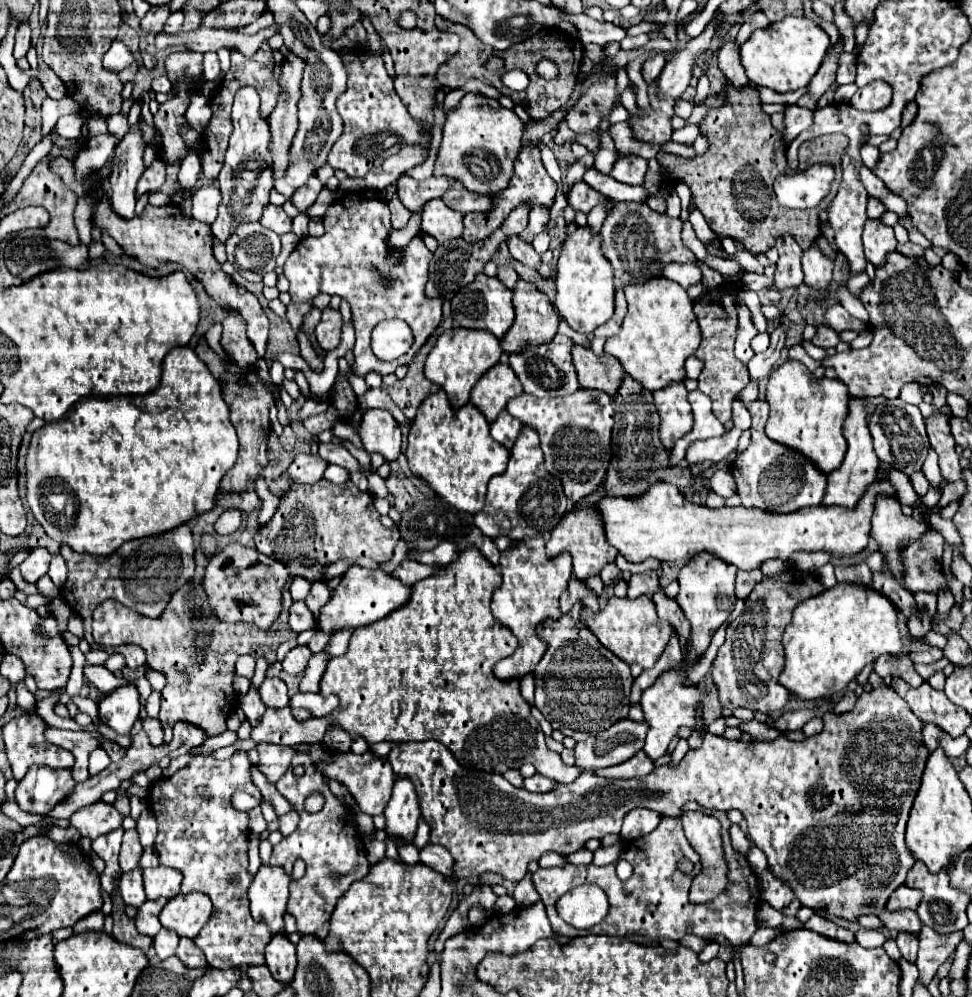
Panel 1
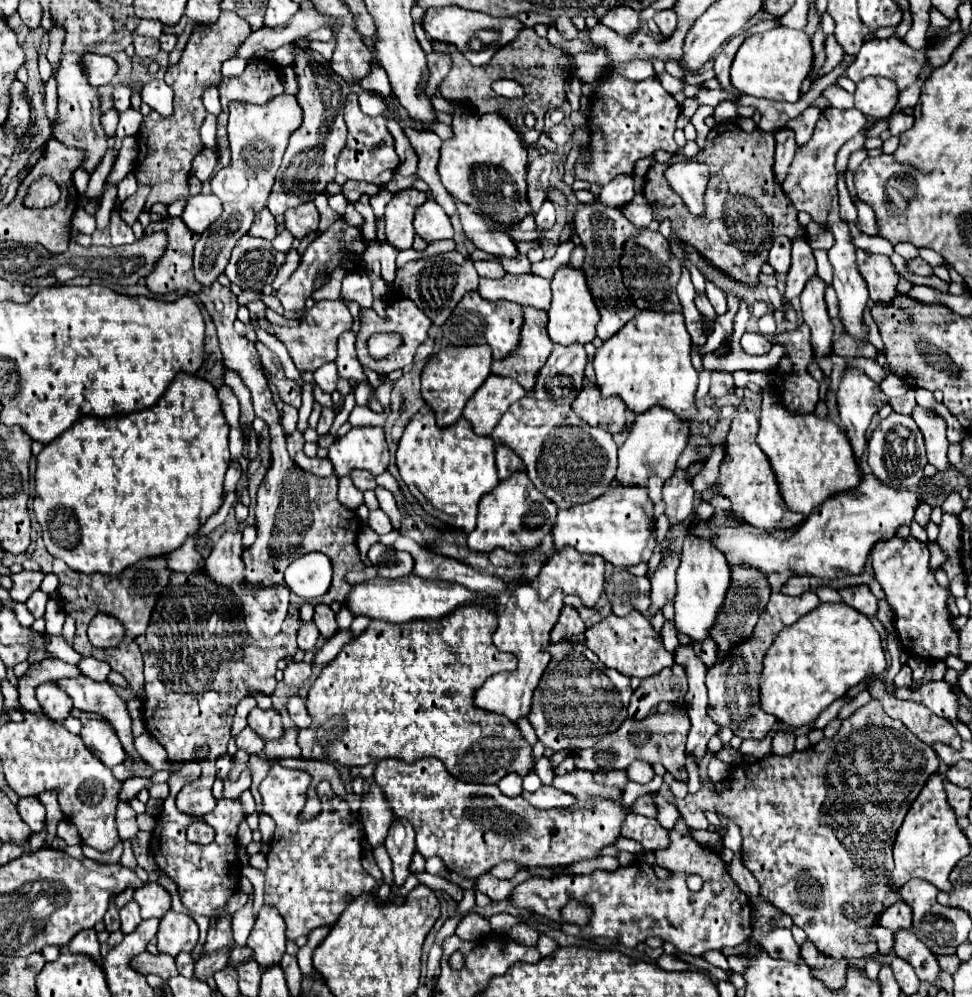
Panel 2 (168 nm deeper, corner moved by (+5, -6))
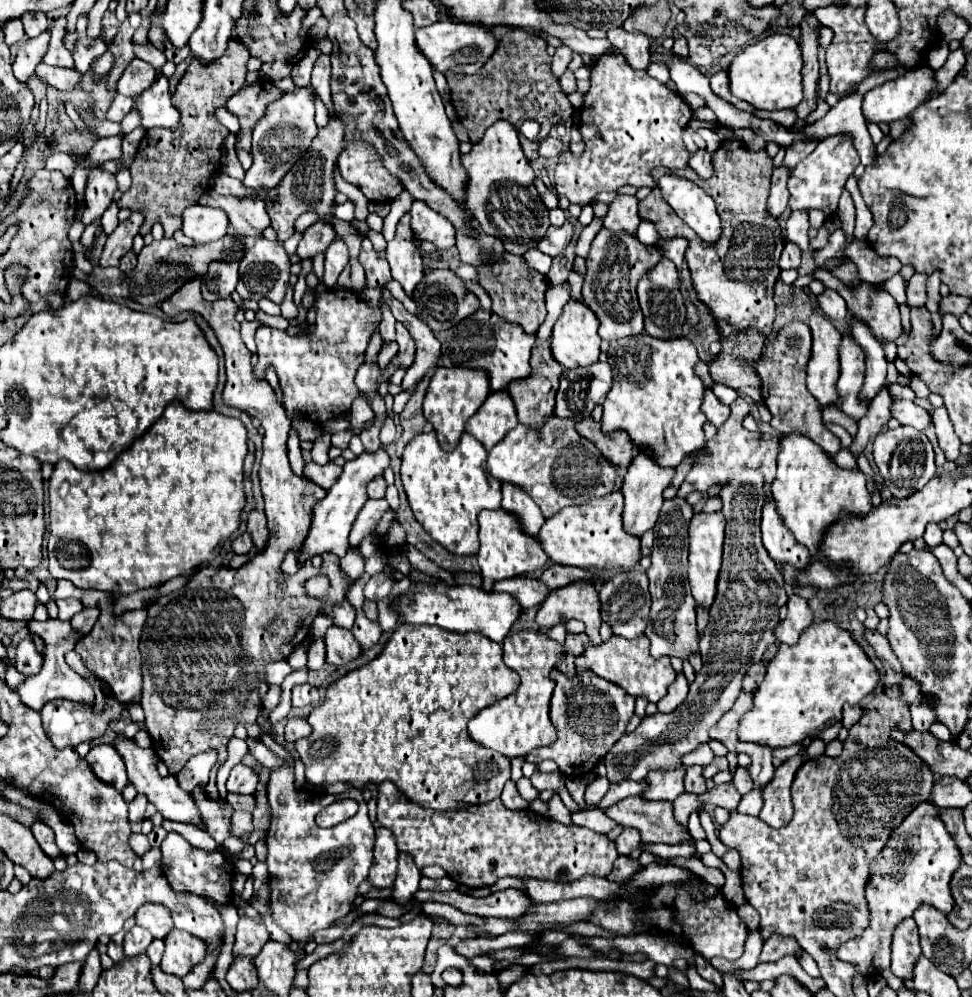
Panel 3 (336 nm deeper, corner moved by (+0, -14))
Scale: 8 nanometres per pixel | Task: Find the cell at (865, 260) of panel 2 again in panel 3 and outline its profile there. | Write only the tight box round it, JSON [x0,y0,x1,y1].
[812,269,902,344]

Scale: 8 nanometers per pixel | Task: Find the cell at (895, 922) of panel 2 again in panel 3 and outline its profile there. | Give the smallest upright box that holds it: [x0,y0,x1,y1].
[892,918,922,980]

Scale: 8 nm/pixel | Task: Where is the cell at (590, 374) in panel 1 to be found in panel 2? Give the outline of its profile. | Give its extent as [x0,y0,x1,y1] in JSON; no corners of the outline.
[573,378,625,434]

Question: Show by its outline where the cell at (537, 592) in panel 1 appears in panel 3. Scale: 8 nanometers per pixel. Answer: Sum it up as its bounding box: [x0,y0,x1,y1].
[468,630,564,758]

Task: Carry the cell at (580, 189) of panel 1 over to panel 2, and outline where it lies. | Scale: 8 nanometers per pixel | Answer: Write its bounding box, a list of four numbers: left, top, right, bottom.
[573,202,637,340]

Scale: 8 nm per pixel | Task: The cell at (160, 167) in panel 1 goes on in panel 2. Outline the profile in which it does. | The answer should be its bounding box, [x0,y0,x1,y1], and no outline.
[121,186,151,226]

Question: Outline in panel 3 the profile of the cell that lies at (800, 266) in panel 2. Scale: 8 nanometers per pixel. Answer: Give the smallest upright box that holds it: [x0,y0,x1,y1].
[786,212,808,250]

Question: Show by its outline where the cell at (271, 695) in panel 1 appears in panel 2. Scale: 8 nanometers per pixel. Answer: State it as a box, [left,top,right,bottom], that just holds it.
[247,706,283,742]

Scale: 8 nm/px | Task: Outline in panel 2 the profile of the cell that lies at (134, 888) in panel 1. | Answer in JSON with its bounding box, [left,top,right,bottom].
[119,900,143,934]

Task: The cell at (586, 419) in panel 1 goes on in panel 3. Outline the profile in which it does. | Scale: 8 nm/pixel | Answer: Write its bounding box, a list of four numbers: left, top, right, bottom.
[488,416,616,518]

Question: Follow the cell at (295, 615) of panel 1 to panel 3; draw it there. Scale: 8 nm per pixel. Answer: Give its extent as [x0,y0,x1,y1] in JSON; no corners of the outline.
[308,638,326,670]

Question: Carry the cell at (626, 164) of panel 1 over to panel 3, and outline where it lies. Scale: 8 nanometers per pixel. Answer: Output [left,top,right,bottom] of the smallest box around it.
[602,196,640,236]

